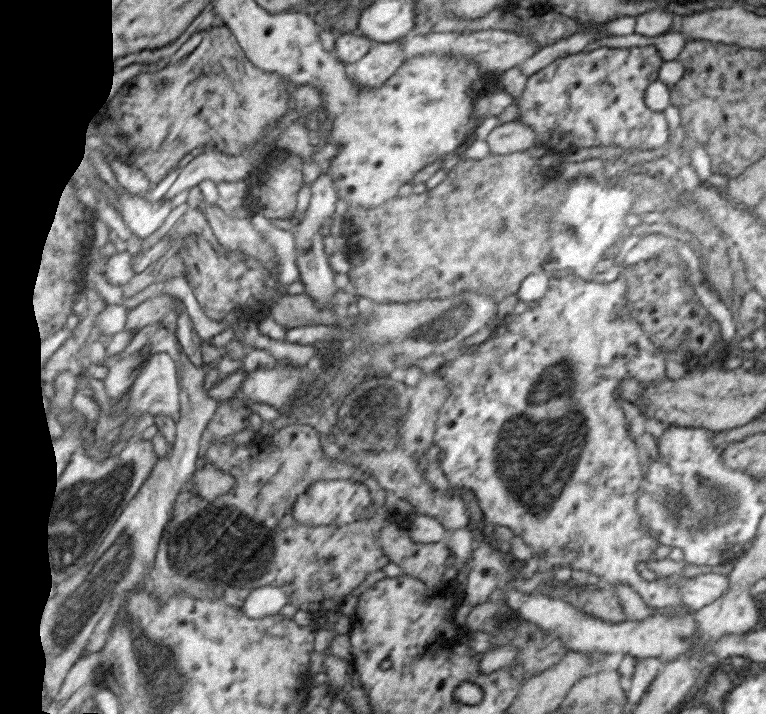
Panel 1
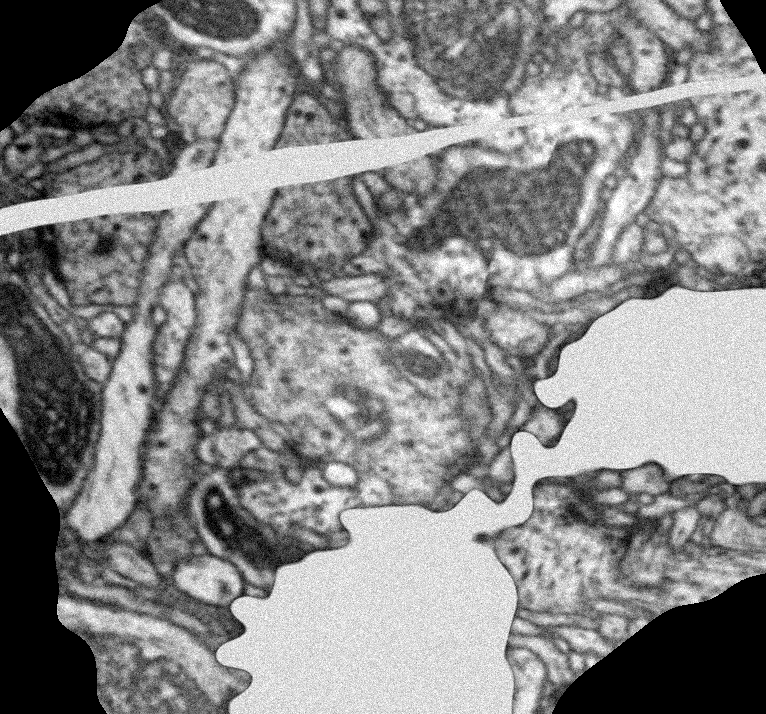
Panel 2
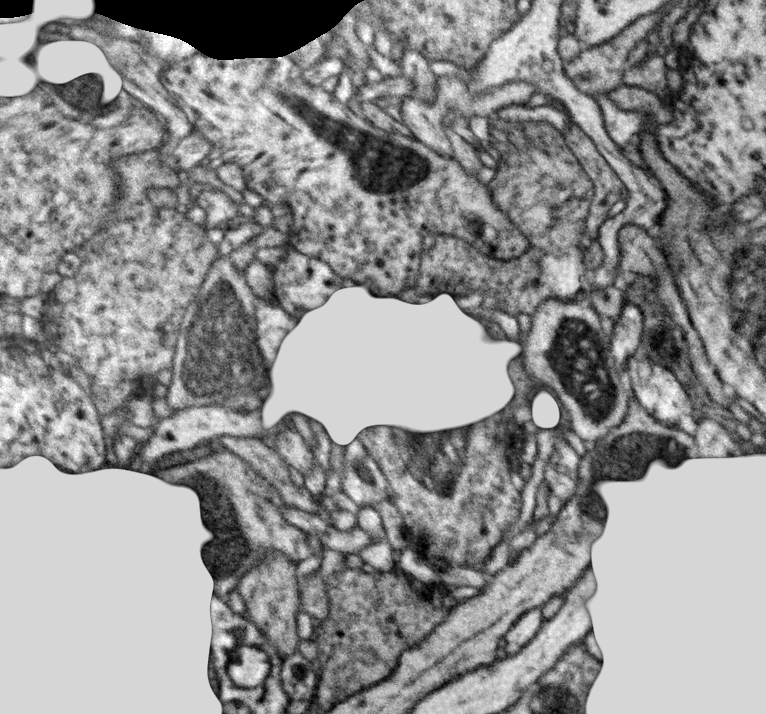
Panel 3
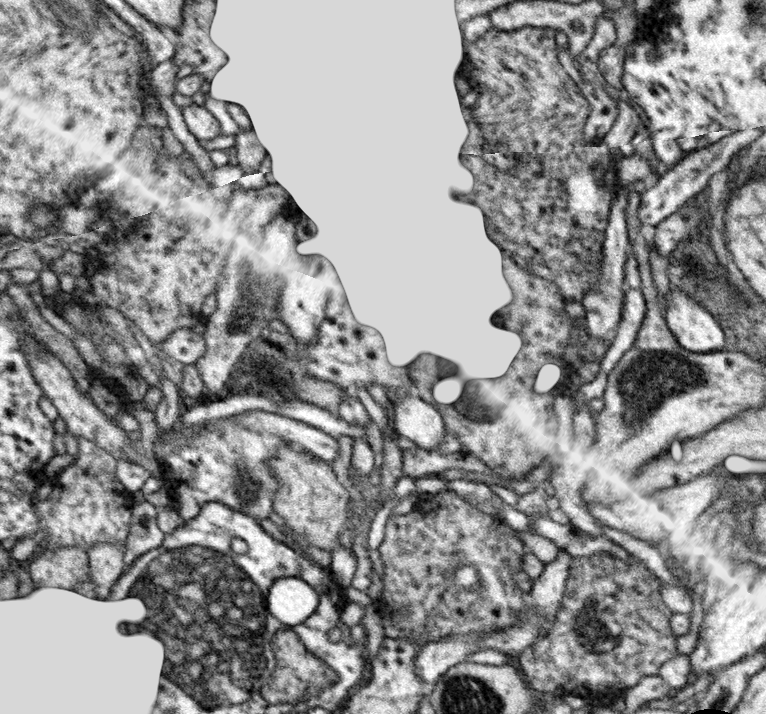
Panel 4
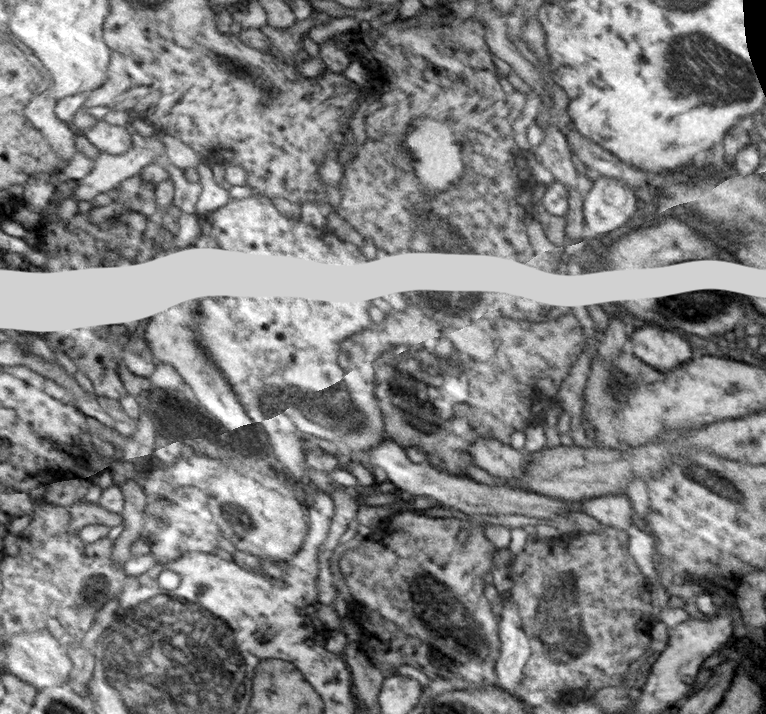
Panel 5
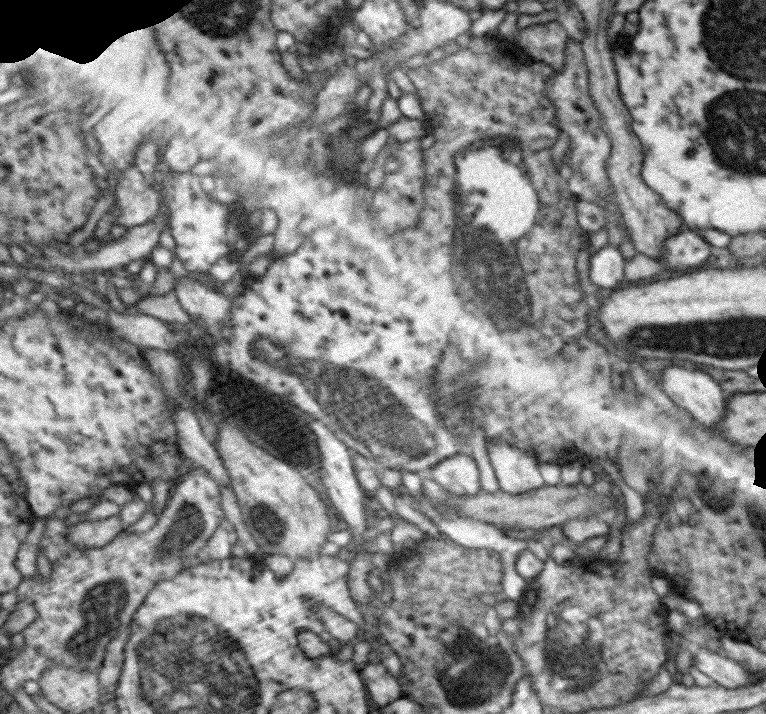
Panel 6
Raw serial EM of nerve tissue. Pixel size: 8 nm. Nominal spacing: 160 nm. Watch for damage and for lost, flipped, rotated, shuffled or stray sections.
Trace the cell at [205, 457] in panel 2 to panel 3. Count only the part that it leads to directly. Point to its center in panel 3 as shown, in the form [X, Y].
[562, 470]

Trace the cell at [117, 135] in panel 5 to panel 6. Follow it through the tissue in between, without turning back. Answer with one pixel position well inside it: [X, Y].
[181, 154]

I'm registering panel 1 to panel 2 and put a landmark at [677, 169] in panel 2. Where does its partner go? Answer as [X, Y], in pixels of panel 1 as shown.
[475, 601]

